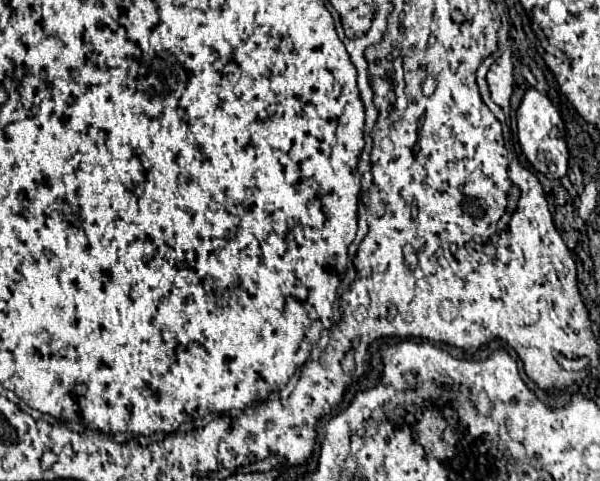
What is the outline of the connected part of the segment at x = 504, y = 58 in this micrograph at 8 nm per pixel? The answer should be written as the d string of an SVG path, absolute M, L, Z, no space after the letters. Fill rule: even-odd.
M506 50L494 61L486 76L490 96L502 108L508 123L511 114L510 99L514 88L512 59L512 51Z

